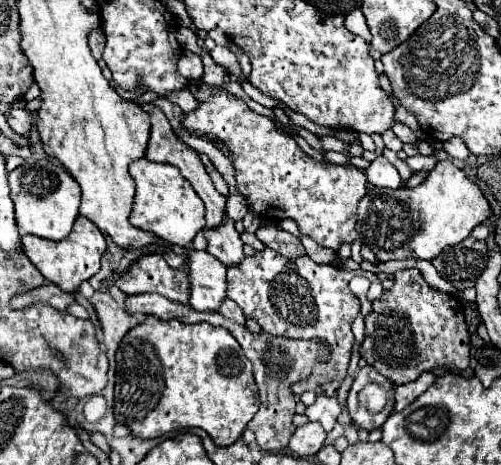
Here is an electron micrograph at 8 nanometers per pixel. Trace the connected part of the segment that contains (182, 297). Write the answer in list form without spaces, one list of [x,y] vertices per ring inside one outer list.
[[[145,254],[135,264],[129,266],[125,274],[115,282],[121,292],[127,296],[157,292],[171,302],[189,304],[191,282],[187,276],[187,266],[171,268],[161,254]]]

